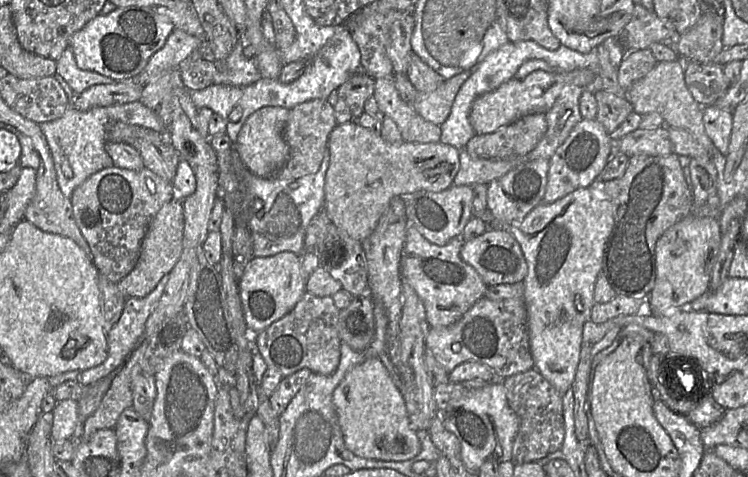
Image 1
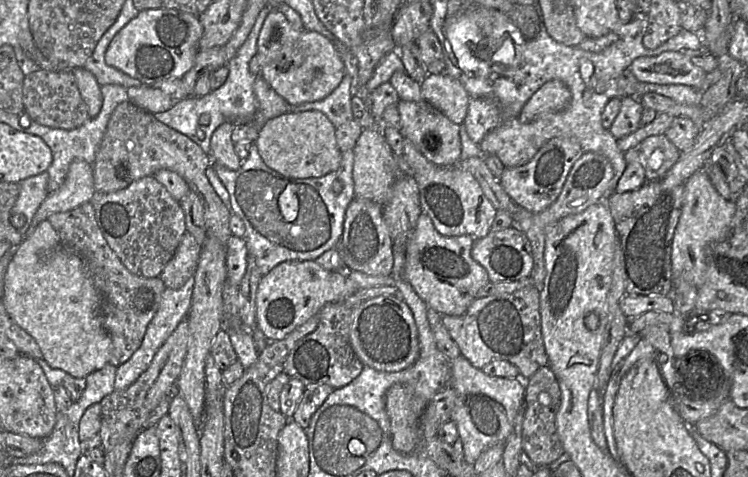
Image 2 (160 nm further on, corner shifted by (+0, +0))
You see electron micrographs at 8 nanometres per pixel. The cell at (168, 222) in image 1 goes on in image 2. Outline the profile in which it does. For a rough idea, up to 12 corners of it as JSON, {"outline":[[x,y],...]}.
{"outline":[[188,231],[159,275],[166,289],[193,277],[201,246]]}

